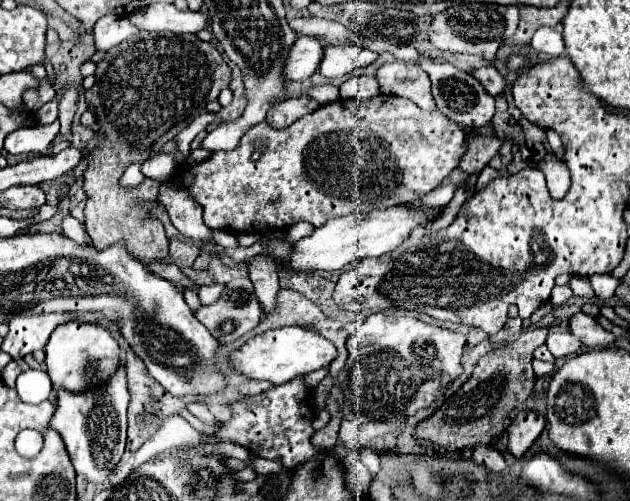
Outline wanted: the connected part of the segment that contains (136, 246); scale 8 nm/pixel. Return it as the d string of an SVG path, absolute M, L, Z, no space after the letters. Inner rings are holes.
M140 33L116 47L110 49L108 57L98 63L96 69L96 83L92 89L86 91L86 101L90 107L94 107L100 123L100 131L90 141L88 149L88 169L84 173L84 189L88 195L88 203L84 209L84 227L86 233L92 239L92 245L98 251L104 251L106 247L118 243L124 239L126 251L138 259L144 265L150 265L154 261L164 261L168 255L168 237L164 233L164 227L158 219L154 219L150 213L146 213L146 201L154 201L158 197L158 181L144 179L144 183L136 189L122 189L118 185L120 175L124 169L134 163L148 157L150 145L168 131L174 123L184 121L196 113L202 113L208 101L216 101L220 91L228 87L230 83L230 67L222 59L222 55L216 51L212 43L200 41L196 35L176 35L176 33ZM134 199L138 199L138 205L132 205Z

